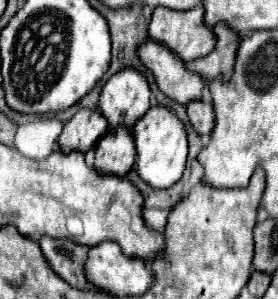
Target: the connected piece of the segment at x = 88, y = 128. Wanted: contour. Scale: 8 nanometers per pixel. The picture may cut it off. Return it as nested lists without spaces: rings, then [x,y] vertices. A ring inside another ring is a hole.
[[[78,110],[72,120],[68,120],[58,138],[62,152],[88,152],[96,142],[108,132],[108,122],[98,110]]]

